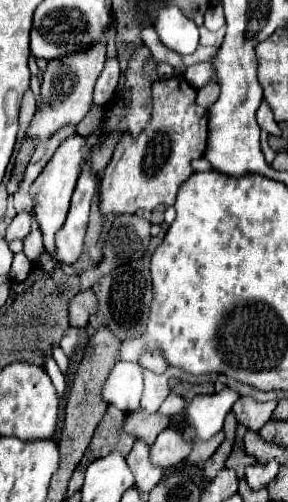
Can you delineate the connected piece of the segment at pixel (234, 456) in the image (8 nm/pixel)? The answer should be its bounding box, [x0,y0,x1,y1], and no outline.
[227,425,257,473]

